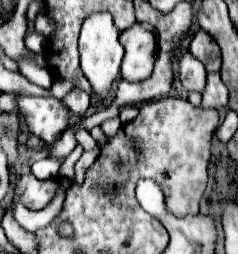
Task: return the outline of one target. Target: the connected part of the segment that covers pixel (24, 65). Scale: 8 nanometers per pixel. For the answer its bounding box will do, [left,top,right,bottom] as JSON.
[19,52,53,88]

